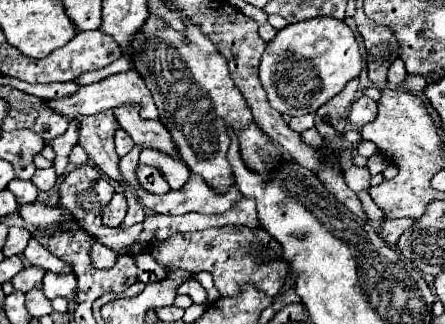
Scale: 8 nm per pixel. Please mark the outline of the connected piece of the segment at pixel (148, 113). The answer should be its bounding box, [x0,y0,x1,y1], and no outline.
[45,70,157,120]

